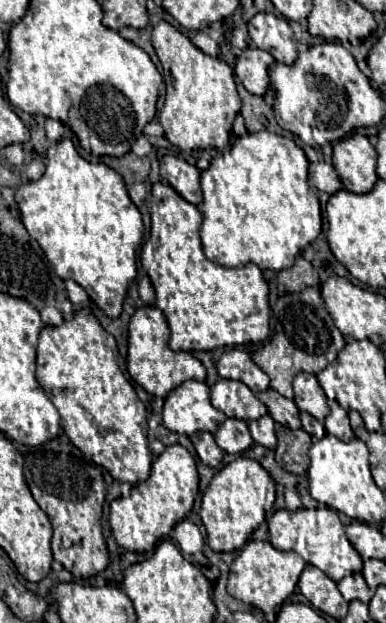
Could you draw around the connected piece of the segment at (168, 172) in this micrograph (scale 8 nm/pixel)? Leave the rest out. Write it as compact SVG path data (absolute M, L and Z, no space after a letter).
M165 155L161 159L161 177L189 203L201 205L203 193L199 187L201 171L195 165L189 165L183 159L177 159L173 155Z

